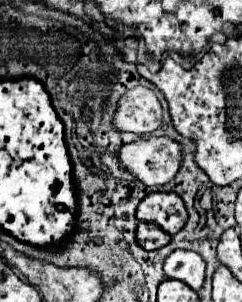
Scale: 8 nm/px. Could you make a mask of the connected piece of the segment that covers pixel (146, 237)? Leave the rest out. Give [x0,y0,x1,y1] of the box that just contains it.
[136,223,172,251]

